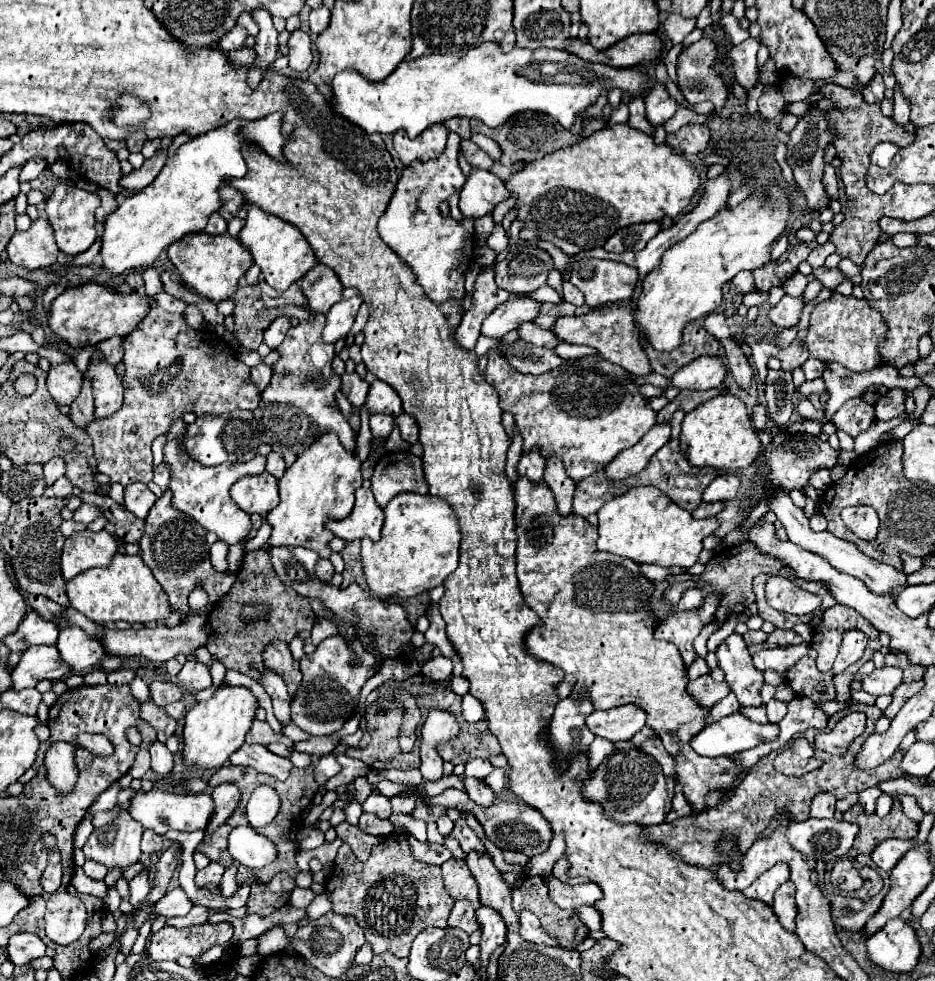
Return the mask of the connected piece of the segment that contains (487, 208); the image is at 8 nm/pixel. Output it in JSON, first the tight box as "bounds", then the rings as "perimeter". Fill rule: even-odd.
{"bounds":[458,169,510,219],"perimeter":[[[472,169],[466,185],[460,191],[458,207],[464,217],[478,219],[492,213],[494,207],[508,197],[510,191],[496,175],[484,169]]]}

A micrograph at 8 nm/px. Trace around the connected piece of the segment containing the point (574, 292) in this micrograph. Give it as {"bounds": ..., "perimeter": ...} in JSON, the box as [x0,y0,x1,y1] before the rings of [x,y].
{"bounds":[562,281,584,305],"perimeter":[[[566,281],[564,283],[564,289],[562,289],[562,297],[564,297],[564,301],[568,301],[568,303],[574,303],[574,305],[584,305],[584,295],[570,283],[570,281]]]}

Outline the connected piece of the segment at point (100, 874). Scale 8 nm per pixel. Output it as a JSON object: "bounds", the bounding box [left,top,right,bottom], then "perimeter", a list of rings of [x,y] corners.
{"bounds":[84,861,108,879],"perimeter":[[[86,861],[84,865],[84,873],[92,879],[104,879],[104,875],[108,873],[108,869],[104,869],[104,865],[96,863],[96,861]]]}

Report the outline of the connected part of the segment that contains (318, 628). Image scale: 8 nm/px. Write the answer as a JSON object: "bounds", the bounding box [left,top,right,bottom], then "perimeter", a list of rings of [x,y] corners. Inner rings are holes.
{"bounds":[312,619,338,645],"perimeter":[[[318,619],[316,625],[312,627],[312,643],[318,645],[320,641],[324,641],[326,637],[332,637],[332,635],[336,635],[336,633],[338,633],[338,631],[336,631],[336,625],[334,625],[334,623],[330,623],[330,621],[326,621],[326,619]]]}

